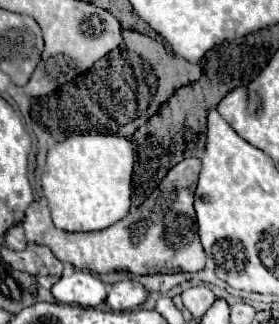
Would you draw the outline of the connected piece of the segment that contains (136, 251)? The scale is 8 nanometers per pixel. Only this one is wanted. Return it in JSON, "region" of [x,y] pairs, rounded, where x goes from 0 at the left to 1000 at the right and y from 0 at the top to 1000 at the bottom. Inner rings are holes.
{"region":[[[656,491],[591,540],[570,577],[498,645],[470,651],[448,676],[419,682],[412,694],[333,719],[240,719],[204,707],[176,670],[176,639],[147,620],[125,620],[97,639],[82,676],[97,744],[125,756],[168,756],[211,806],[254,812],[276,830],[326,836],[348,849],[398,836],[455,836],[477,849],[720,836],[735,824],[742,793],[706,731],[692,651],[692,596],[706,577],[713,522],[713,491]]]}

